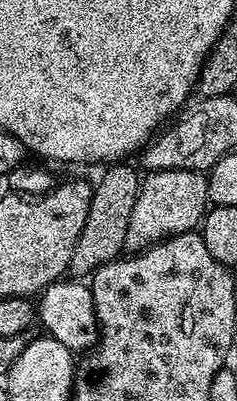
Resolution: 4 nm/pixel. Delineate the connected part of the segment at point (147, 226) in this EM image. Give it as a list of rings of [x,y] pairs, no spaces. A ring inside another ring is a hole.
[[[154,170],[140,179],[138,196],[127,222],[124,249],[140,252],[173,234],[187,234],[201,225],[207,207],[207,177],[200,170]]]

